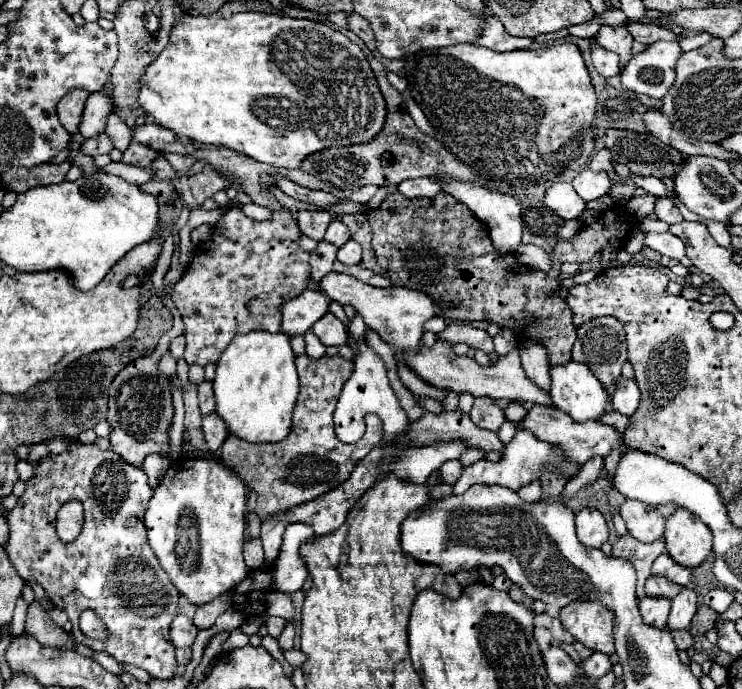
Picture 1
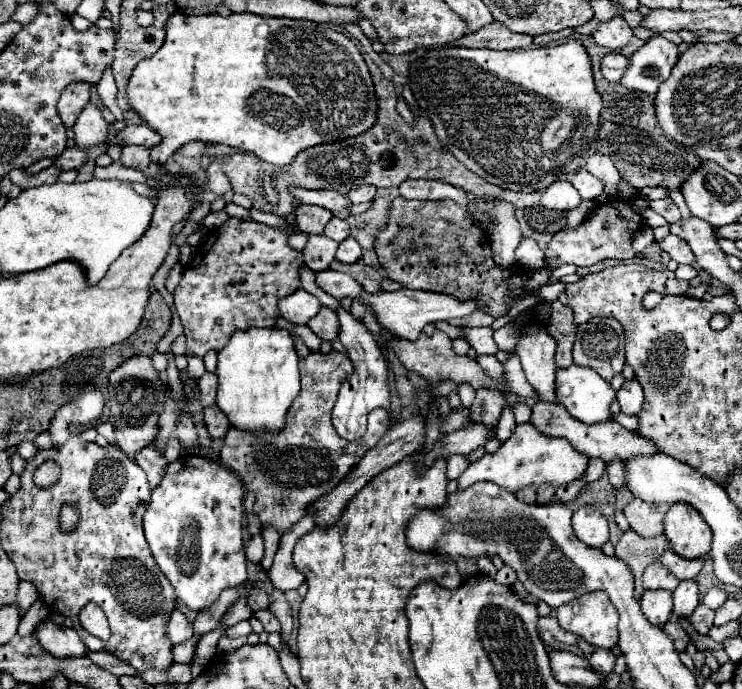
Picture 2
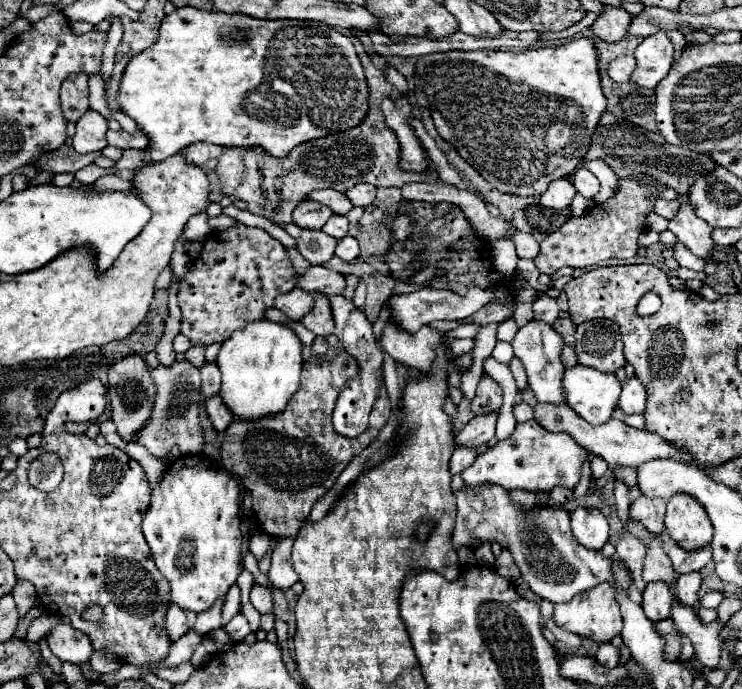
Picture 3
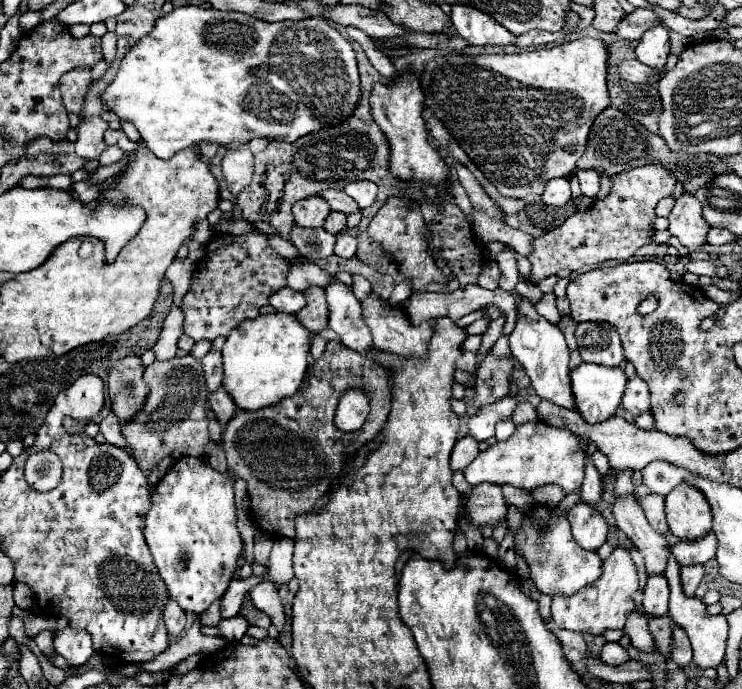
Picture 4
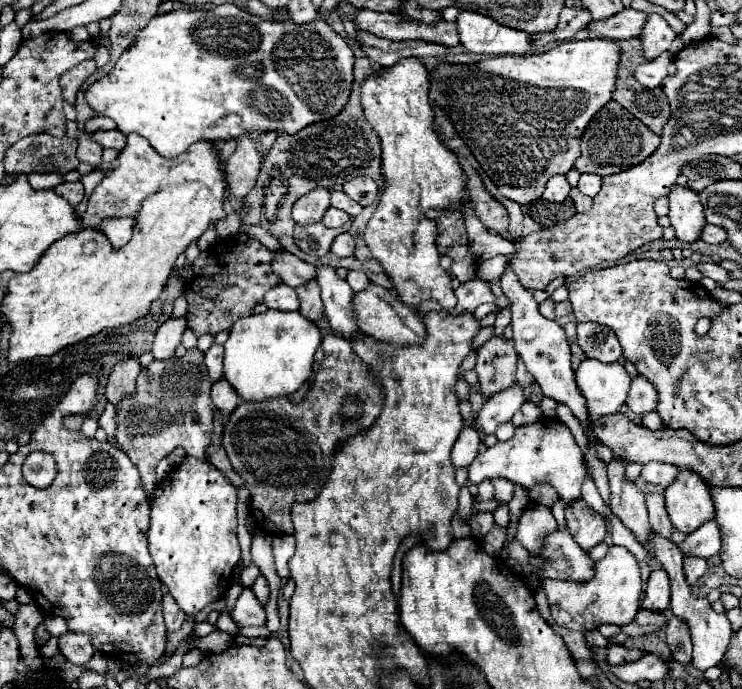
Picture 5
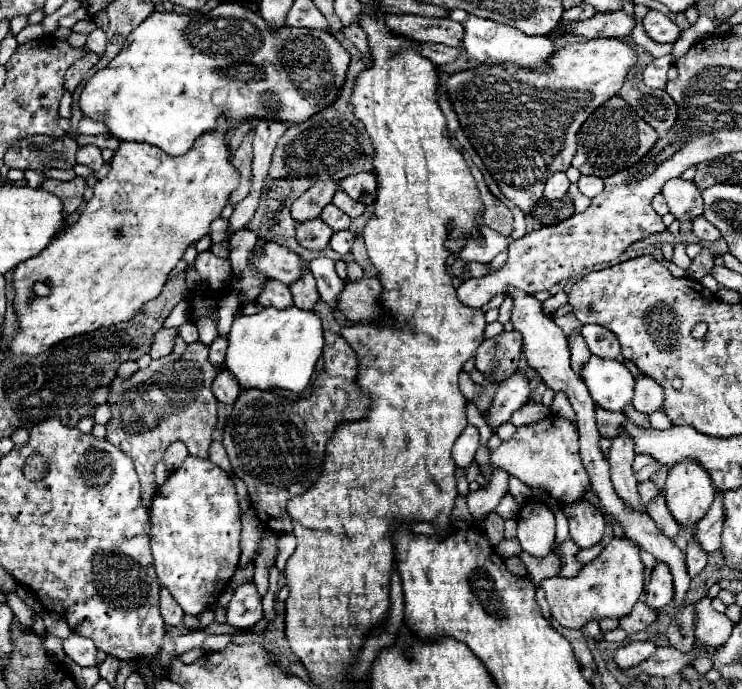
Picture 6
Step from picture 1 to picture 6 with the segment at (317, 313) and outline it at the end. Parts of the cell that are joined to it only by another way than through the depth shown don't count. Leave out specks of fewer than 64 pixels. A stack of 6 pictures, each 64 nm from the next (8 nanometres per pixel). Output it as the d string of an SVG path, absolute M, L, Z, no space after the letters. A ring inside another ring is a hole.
M268 280L264 292L258 296L260 306L274 306L274 308L288 308L292 306L292 292L286 284L278 280Z

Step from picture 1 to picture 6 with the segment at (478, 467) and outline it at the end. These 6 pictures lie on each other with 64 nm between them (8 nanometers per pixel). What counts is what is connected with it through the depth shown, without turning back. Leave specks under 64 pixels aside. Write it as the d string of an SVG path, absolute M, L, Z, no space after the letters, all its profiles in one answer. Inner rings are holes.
M548 414L534 424L520 426L508 442L490 450L490 468L500 468L530 488L548 490L560 504L572 504L584 498L584 490L590 484L588 474L578 460L578 430L572 422L556 414Z

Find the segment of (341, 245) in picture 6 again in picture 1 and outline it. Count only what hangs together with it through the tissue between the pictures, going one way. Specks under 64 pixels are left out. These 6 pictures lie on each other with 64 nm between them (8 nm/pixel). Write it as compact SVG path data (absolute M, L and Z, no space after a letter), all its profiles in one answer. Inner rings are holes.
M348 240L342 248L338 248L338 260L342 264L358 264L362 260L362 248L356 240Z

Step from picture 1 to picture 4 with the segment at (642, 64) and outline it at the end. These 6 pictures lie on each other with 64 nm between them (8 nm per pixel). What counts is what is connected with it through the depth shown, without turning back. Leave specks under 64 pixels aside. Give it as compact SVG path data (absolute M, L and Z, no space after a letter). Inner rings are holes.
M656 24L648 32L644 32L640 44L636 46L636 58L648 68L654 68L656 74L664 74L668 54L670 54L670 38L668 28L664 24Z

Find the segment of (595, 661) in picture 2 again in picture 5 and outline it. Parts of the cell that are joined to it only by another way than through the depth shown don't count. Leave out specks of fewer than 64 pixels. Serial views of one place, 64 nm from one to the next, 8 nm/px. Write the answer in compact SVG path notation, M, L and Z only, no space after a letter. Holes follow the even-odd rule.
M608 644L608 664L612 666L620 666L620 664L626 664L626 662L634 662L642 656L640 650L626 650L624 646L620 644Z

